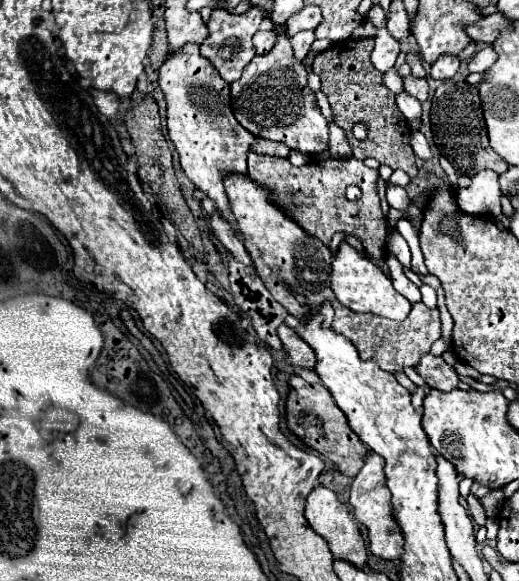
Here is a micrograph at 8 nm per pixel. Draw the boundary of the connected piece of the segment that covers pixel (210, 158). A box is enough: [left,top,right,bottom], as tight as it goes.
[158,44,256,224]

